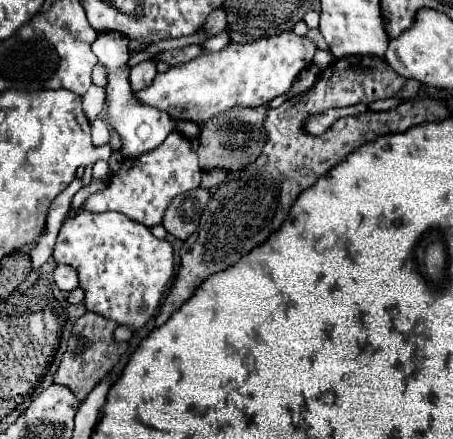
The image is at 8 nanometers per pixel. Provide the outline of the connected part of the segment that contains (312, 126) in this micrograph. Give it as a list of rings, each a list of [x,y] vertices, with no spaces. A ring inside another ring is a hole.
[[[355,104],[355,106],[349,106],[349,108],[335,108],[335,110],[325,110],[321,114],[311,114],[305,120],[305,130],[309,134],[317,136],[317,134],[323,134],[337,118],[355,116],[355,114],[361,114],[361,112],[367,112],[367,106],[365,104]]]

